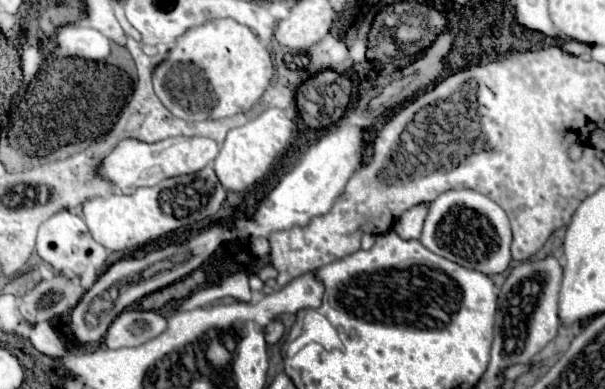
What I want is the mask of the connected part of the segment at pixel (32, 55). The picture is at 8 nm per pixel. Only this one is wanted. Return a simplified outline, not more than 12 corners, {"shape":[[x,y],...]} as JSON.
{"shape":[[26,44],[22,52],[24,82],[30,82],[44,54],[40,48]]}

